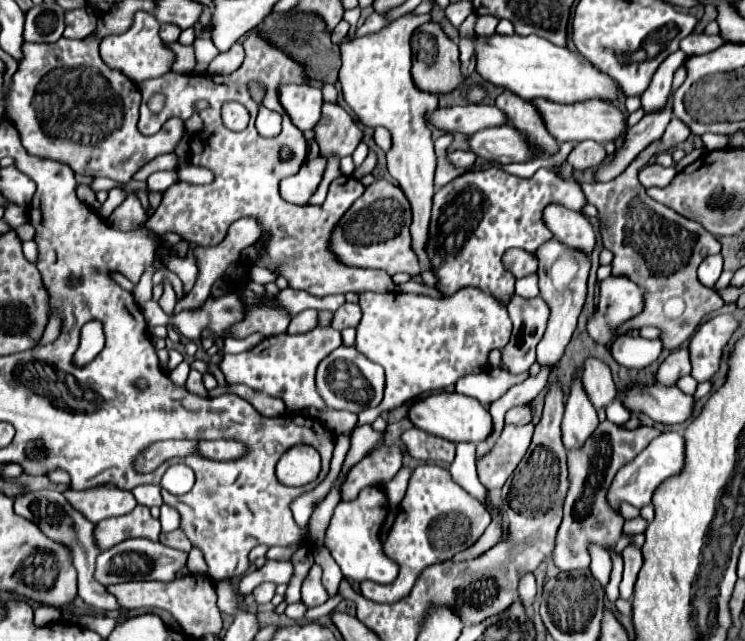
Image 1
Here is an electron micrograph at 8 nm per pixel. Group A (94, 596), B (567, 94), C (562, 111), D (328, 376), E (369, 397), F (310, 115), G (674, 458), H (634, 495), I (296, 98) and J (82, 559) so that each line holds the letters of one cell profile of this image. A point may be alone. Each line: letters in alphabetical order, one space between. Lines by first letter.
A J
B
C
D E
F I
G H

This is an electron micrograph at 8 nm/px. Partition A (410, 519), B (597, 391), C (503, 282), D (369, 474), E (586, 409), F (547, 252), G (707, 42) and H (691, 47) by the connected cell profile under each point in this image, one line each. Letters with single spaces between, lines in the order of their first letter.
A
B
C
D
E
F
G H

